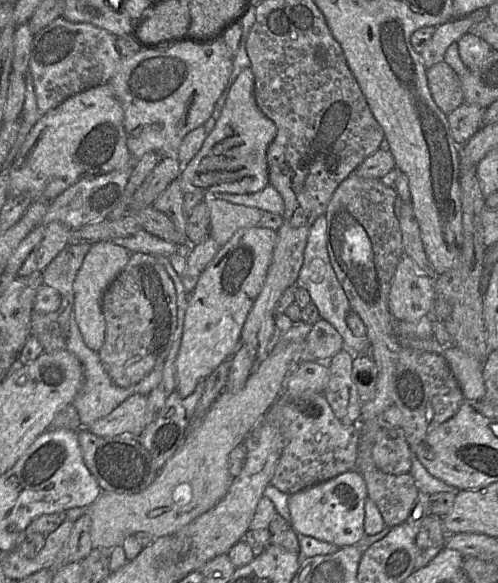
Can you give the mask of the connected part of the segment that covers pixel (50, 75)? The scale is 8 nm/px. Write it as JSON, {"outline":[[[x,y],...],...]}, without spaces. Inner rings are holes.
{"outline":[[[59,17],[34,35],[29,72],[37,107],[47,113],[67,98],[89,88],[107,84],[120,60],[115,36],[89,23],[73,23]]]}

